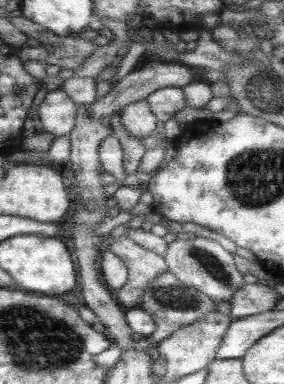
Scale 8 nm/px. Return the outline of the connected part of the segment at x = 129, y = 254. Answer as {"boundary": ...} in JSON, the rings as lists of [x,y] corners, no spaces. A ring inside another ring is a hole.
{"boundary":[[[129,236],[107,238],[104,244],[106,250],[120,257],[128,267],[127,283],[114,293],[118,303],[126,309],[141,308],[141,294],[146,285],[158,278],[160,273],[167,272],[164,257],[141,247]]]}

